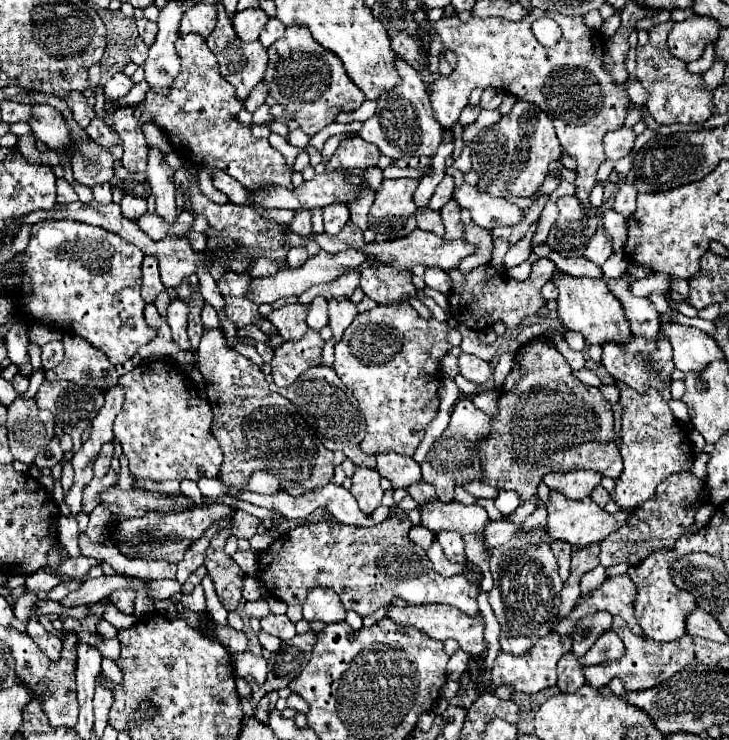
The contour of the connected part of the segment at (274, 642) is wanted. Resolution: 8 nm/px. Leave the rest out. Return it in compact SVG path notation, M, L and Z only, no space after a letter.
M261 631L257 637L259 637L259 643L261 643L261 647L265 647L265 649L269 649L269 651L275 651L275 649L279 649L279 645L281 645L281 639L279 639L279 637L273 637L273 635L265 633L265 631Z

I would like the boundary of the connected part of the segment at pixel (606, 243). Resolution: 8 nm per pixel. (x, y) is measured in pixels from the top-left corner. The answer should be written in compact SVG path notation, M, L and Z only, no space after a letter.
M599 225L597 233L593 235L593 239L589 241L589 245L585 249L585 257L593 263L605 263L611 253L613 253L611 251L611 239L607 239L603 235L603 225Z

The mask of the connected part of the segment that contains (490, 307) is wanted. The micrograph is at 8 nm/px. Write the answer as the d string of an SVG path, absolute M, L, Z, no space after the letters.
M539 259L533 265L533 271L526 281L517 281L508 275L499 275L499 271L493 269L491 265L481 265L467 275L461 275L457 269L451 269L447 273L453 281L453 289L449 293L449 305L453 317L459 323L471 327L473 331L479 331L495 325L497 321L505 321L509 329L515 329L521 321L533 317L545 305L541 287L555 273L555 263L551 259Z

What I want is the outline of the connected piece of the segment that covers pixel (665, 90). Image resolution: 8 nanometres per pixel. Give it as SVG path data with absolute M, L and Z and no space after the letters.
M667 21L655 25L649 31L649 43L637 49L637 79L647 89L649 101L647 109L661 125L673 123L695 123L701 125L713 115L713 91L705 87L703 75L695 75L687 71L687 63L673 57L667 45L667 37L673 29L675 21Z

